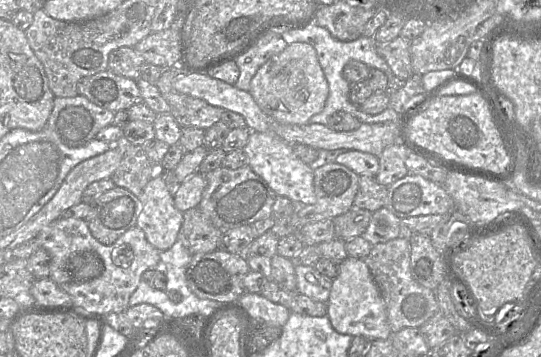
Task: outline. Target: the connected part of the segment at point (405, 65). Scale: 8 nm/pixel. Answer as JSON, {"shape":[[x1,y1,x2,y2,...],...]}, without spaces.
{"shape":[[398,36,386,44,378,44,378,53,386,60,391,73,401,79,409,79,414,73,410,55,411,41]]}

